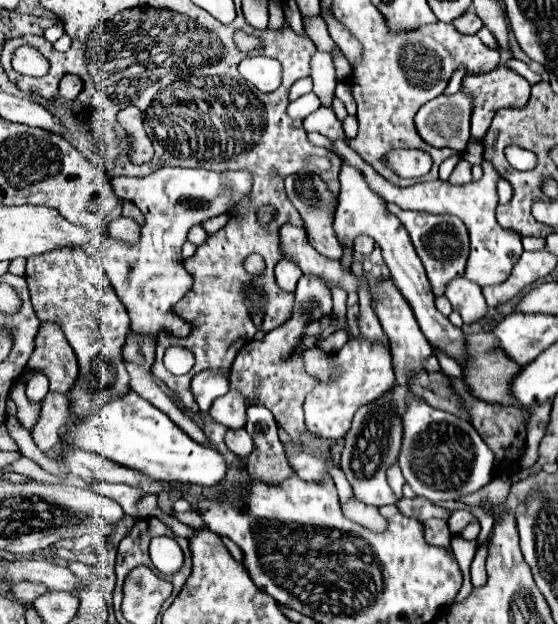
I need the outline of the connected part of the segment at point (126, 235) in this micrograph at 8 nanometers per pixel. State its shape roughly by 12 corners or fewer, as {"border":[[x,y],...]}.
{"border":[[118,217],[108,225],[108,235],[134,243],[140,225],[130,217]]}

